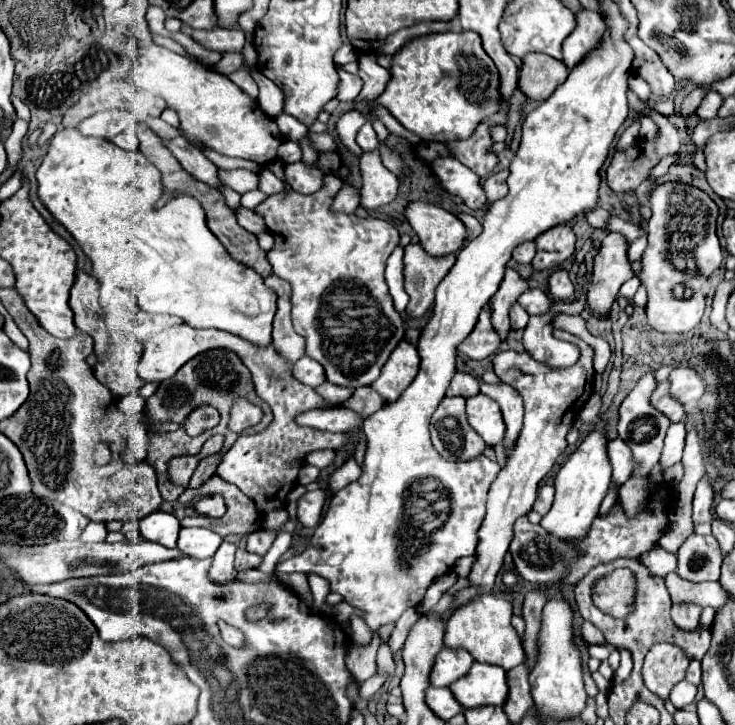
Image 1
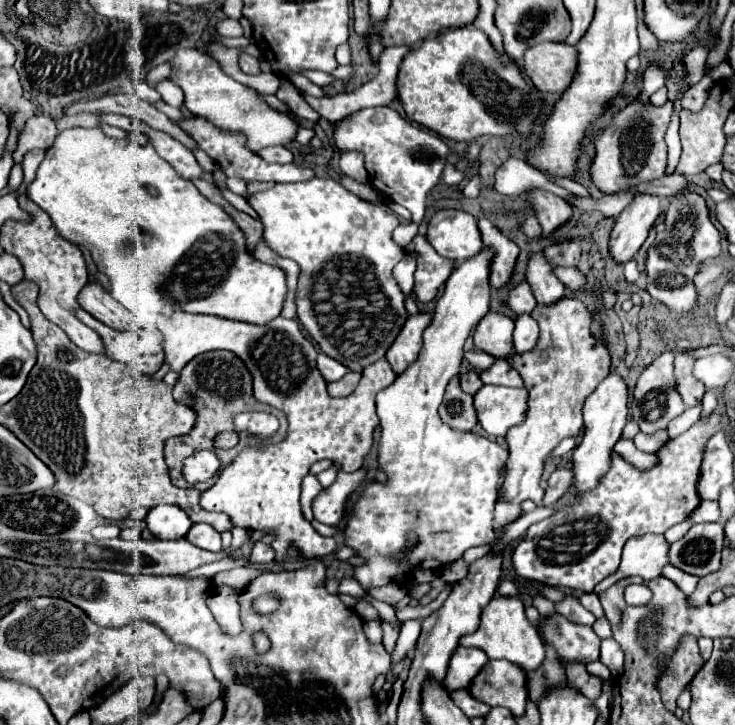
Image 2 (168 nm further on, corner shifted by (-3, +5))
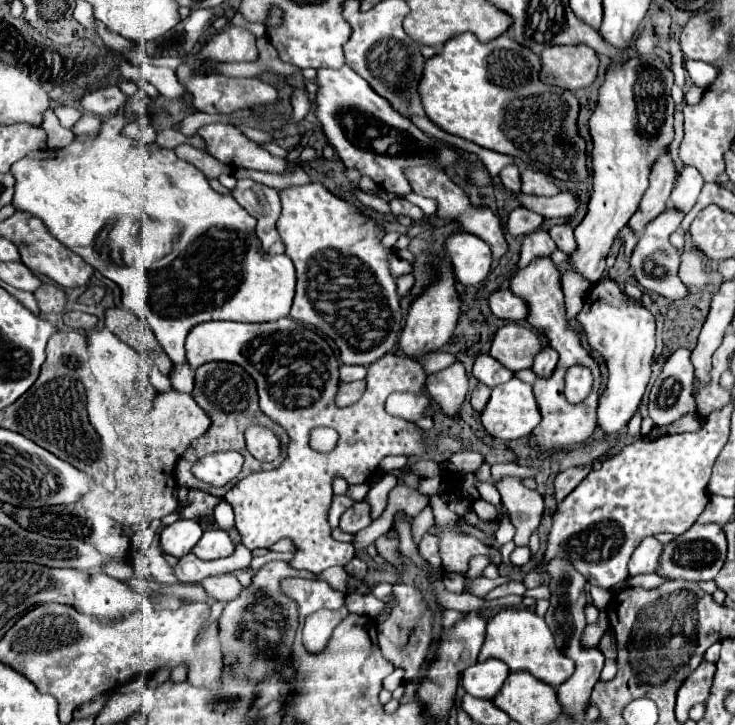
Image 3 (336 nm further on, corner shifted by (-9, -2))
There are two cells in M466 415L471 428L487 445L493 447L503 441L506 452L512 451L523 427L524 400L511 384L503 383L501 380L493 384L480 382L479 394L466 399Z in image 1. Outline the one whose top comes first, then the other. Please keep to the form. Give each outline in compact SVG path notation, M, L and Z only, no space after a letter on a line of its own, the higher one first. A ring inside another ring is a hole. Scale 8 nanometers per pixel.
M501 380L493 384L480 382L480 393L499 403L506 425L504 437L506 452L512 451L523 427L524 400L522 396L511 384L503 383Z
M479 392L466 399L466 415L471 428L487 445L493 447L504 442L506 425L497 401Z

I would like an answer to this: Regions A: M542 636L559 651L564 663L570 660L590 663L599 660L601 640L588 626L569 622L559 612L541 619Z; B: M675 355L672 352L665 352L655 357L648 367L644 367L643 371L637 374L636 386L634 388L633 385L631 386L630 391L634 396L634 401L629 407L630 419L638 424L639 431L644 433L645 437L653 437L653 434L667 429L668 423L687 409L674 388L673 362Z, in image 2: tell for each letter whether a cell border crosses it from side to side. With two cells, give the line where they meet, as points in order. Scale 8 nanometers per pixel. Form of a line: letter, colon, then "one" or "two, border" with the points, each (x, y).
A: one
B: one

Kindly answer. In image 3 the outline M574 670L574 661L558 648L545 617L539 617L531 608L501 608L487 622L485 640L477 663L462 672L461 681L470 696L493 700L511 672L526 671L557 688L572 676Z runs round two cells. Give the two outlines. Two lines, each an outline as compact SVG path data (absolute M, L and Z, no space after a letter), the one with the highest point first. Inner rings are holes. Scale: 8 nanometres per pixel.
M513 607L501 608L487 622L485 640L482 644L477 662L498 659L511 669L511 672L526 671L536 679L546 682L555 688L572 676L575 664L558 648L554 634L545 617L539 617L534 609Z
M498 659L477 662L462 672L462 687L470 696L493 700L505 685L510 673L508 665Z

